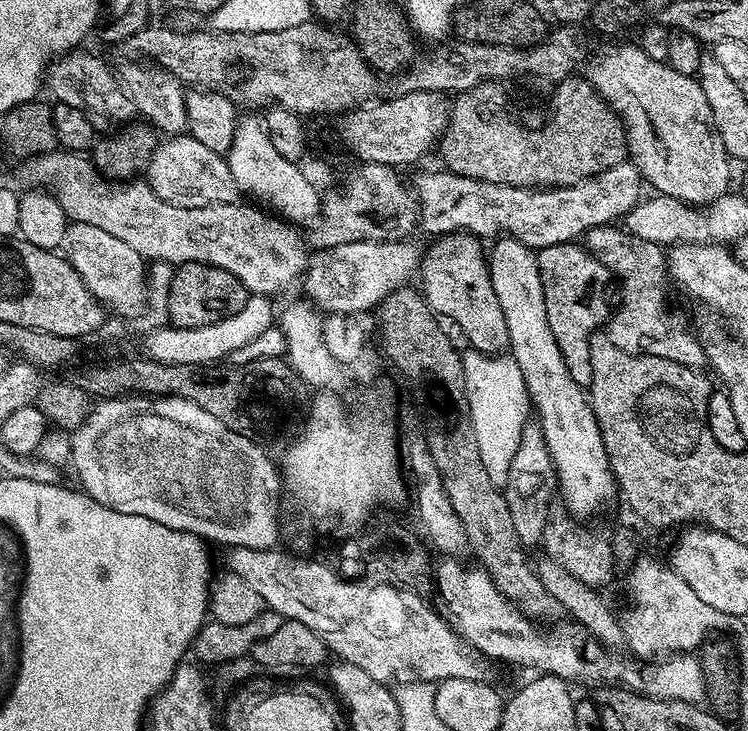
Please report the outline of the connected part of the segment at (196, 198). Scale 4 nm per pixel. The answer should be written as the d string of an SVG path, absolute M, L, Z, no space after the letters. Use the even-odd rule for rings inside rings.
M189 134L173 135L164 141L153 150L146 165L146 183L158 198L187 208L235 204L241 199L241 190L234 182L234 174L230 174L230 166L223 155L202 146Z

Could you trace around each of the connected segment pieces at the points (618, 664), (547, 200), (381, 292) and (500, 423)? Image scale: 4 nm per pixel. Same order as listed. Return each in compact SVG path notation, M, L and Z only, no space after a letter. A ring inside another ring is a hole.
M444 558L434 568L434 584L444 599L443 615L456 629L460 639L469 648L480 653L489 661L501 660L504 664L517 664L520 668L533 668L533 673L557 676L576 684L604 686L609 682L654 696L658 700L681 700L686 704L697 704L705 699L704 669L692 654L672 654L656 668L656 676L639 672L632 664L611 656L612 652L601 647L590 638L584 628L575 623L561 623L547 632L547 627L533 622L514 607L494 586L490 574L479 566L463 568L459 559Z
M625 162L623 164L615 164L610 166L610 170L602 170L598 174L594 174L590 178L586 178L582 182L574 182L572 186L558 186L557 188L523 188L522 186L506 186L505 184L495 184L494 182L482 182L474 178L466 178L459 176L447 170L439 170L440 172L424 172L417 178L416 184L414 183L414 195L418 201L419 211L422 213L422 228L431 234L443 234L445 232L471 232L477 238L485 238L484 236L492 236L491 238L499 237L503 234L505 237L520 240L526 247L539 250L546 246L554 246L555 244L570 244L573 243L580 235L586 234L589 229L597 228L603 224L610 224L619 221L625 213L629 212L633 206L640 203L642 199L642 177L639 170L636 169L635 163Z
M359 240L313 251L302 277L302 288L321 313L359 314L375 309L395 288L405 287L417 275L421 249L402 240Z
M470 348L462 354L462 358L464 393L476 445L486 474L500 488L509 477L510 462L514 460L514 453L521 442L521 432L530 416L525 380L517 360L510 354L489 354Z

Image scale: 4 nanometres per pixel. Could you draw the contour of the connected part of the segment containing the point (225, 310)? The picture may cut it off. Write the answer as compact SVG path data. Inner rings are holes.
M182 264L175 269L173 281L170 282L169 306L167 319L174 328L194 328L196 326L210 326L212 322L218 322L238 310L248 301L249 293L242 286L234 274L222 270L213 264Z

